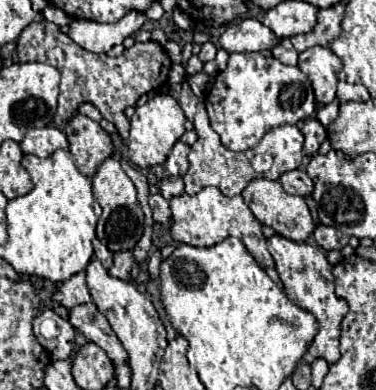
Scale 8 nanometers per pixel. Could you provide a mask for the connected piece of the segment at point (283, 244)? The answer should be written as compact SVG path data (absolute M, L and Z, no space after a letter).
M271 236L267 240L269 252L275 260L275 268L279 272L279 278L285 286L287 296L301 308L309 310L319 320L319 332L315 340L311 342L309 354L313 358L325 358L329 364L333 364L339 358L339 326L343 316L347 314L347 302L335 296L335 278L331 274L331 264L327 262L327 256L321 248L305 244L305 242L293 242L285 236Z

